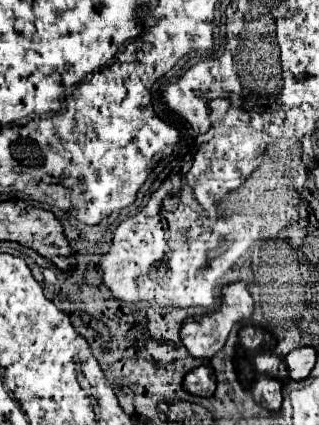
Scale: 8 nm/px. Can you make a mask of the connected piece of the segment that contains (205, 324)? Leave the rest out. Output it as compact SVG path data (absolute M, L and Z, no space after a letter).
M236 282L234 286L226 286L222 290L222 308L218 312L214 312L212 316L198 316L198 318L188 318L182 324L180 336L182 336L182 344L186 346L186 350L190 352L190 356L194 358L212 358L216 352L220 352L228 340L228 334L232 330L232 326L236 322L242 322L246 318L250 318L252 314L252 296L246 290L244 282Z

